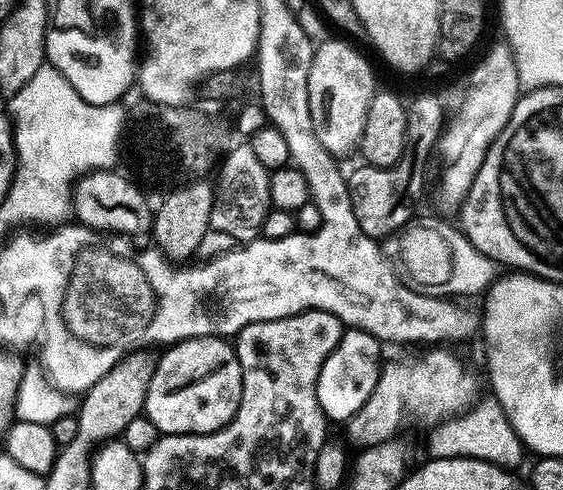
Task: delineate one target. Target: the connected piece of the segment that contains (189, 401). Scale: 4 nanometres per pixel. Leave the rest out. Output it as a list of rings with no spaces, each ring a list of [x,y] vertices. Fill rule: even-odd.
[[[233,361],[220,365],[203,380],[195,381],[174,393],[146,396],[144,415],[162,435],[210,435],[213,431],[221,431],[234,420],[241,400],[242,366]]]

